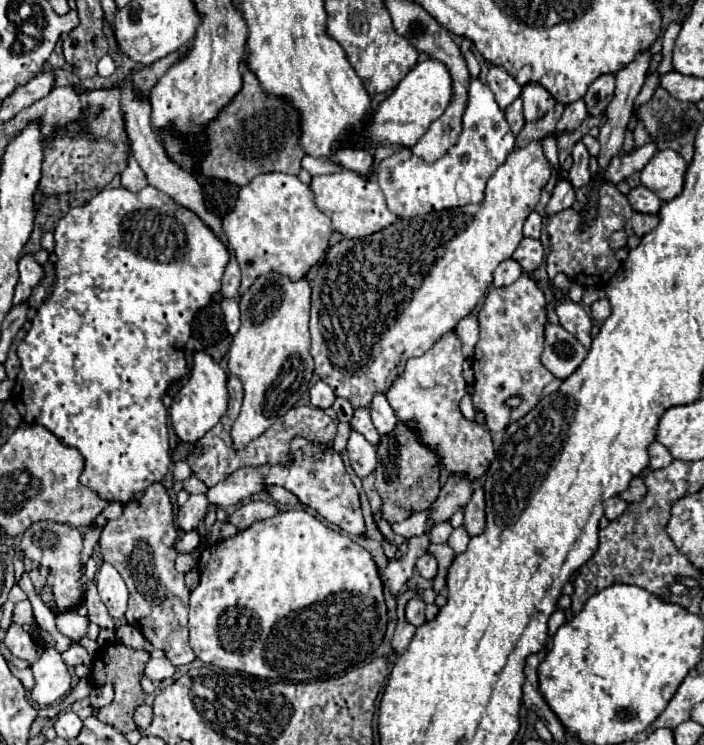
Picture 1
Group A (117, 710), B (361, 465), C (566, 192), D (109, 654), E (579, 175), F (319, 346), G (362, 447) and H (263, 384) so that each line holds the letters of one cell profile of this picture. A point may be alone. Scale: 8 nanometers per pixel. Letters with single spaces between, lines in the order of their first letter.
A D
B G
C
E
F
H

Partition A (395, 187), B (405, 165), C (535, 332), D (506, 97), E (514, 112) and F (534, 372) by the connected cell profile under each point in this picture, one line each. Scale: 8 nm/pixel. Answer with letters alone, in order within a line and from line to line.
A B
C F
D
E

